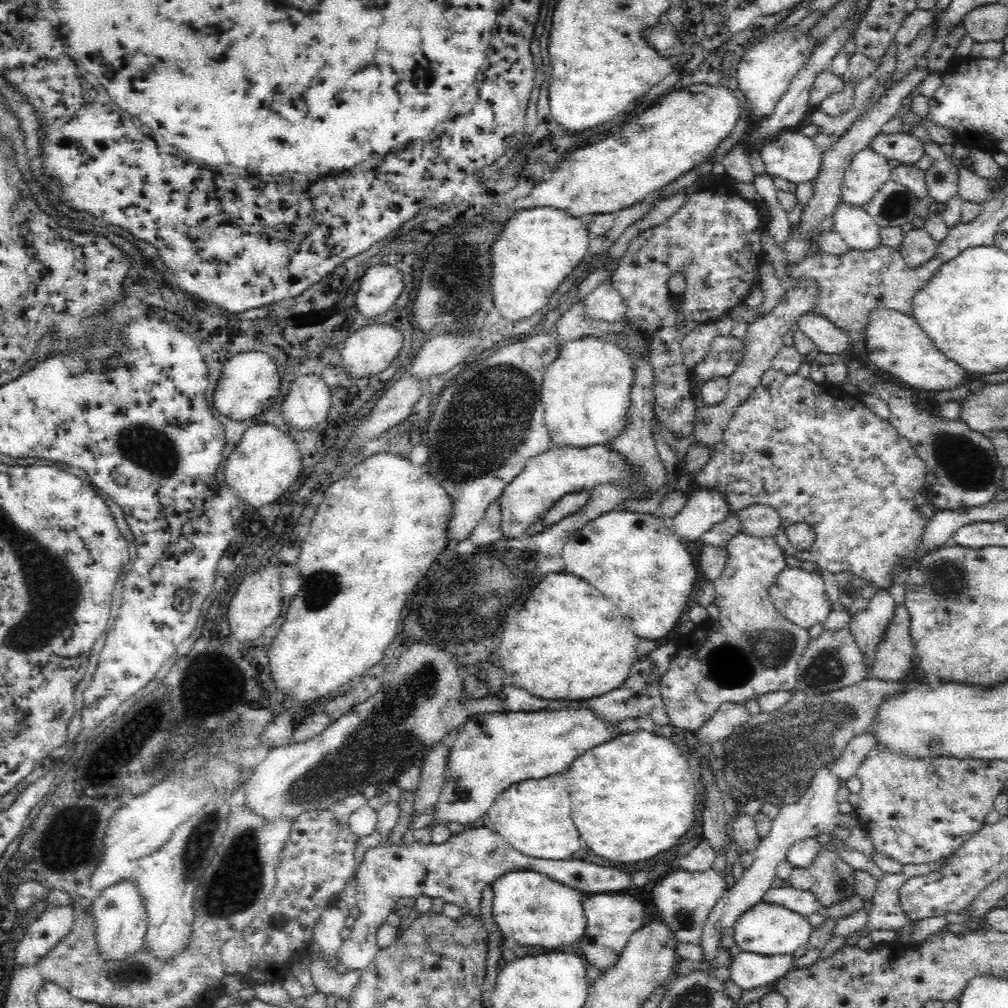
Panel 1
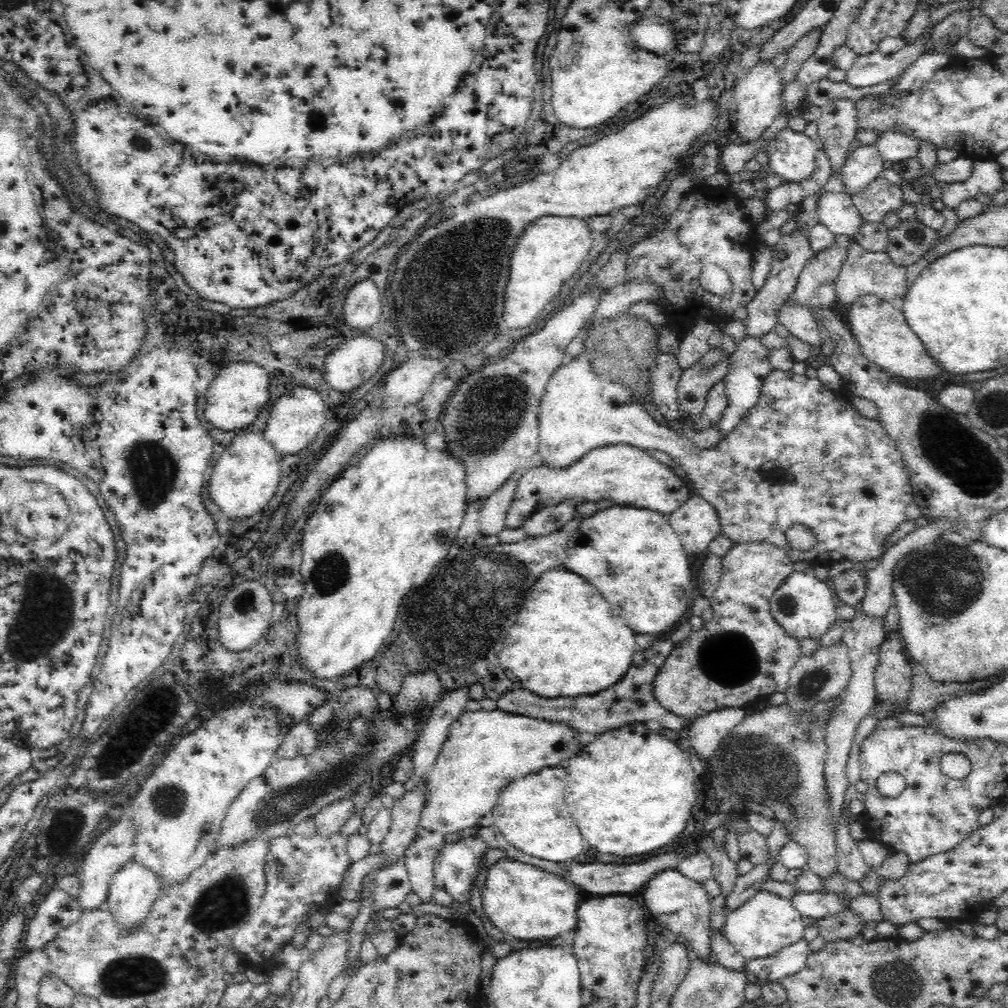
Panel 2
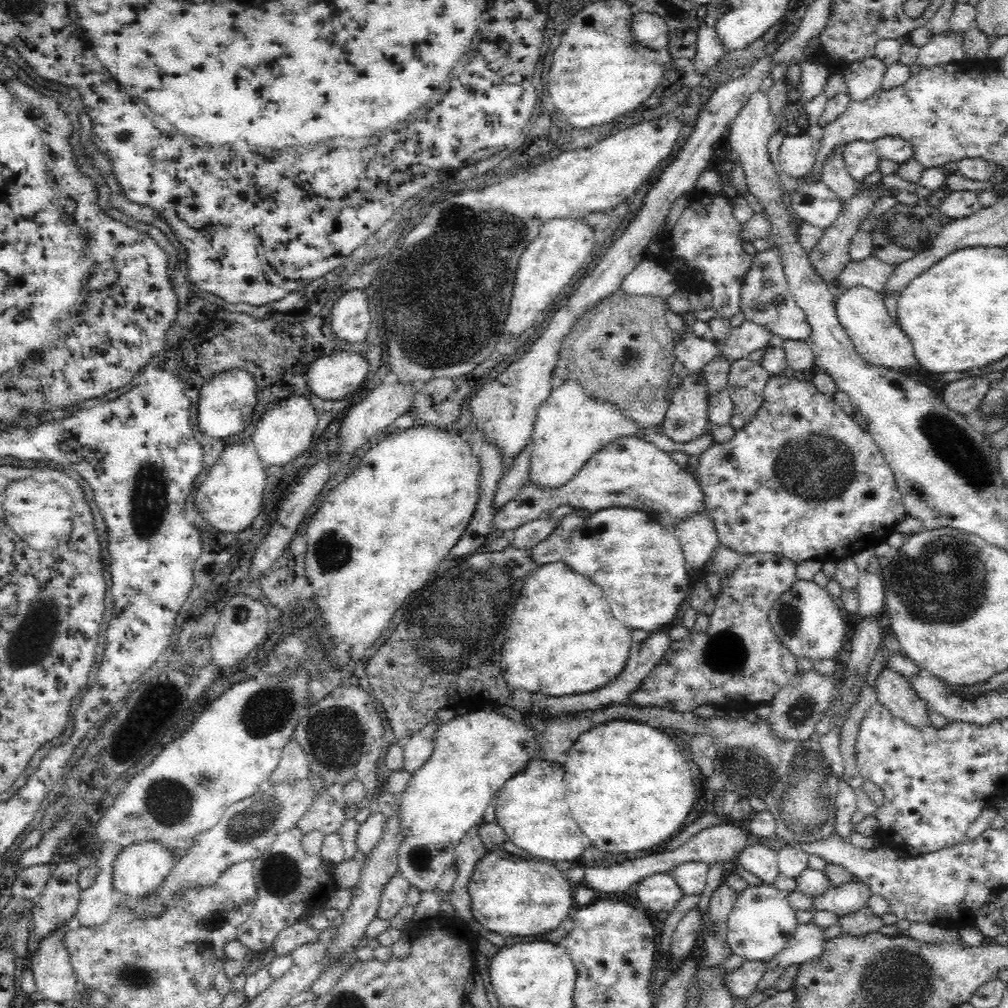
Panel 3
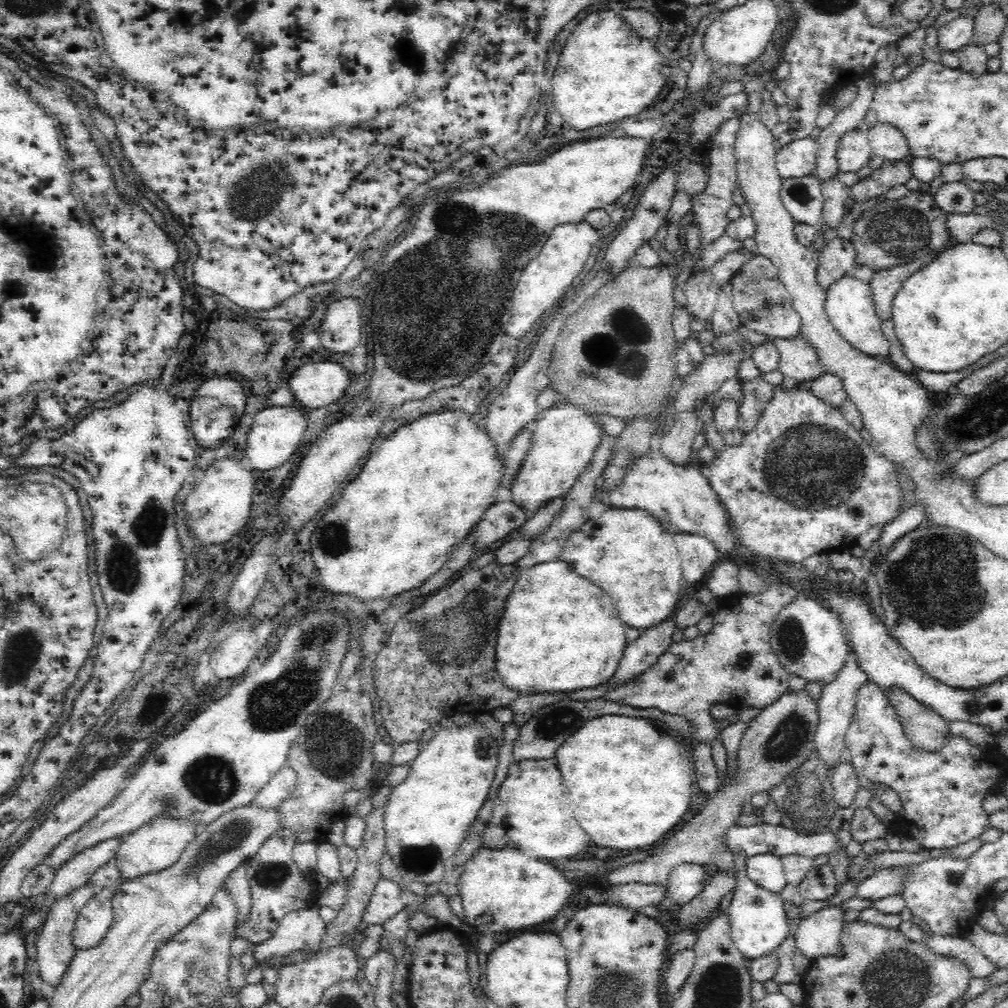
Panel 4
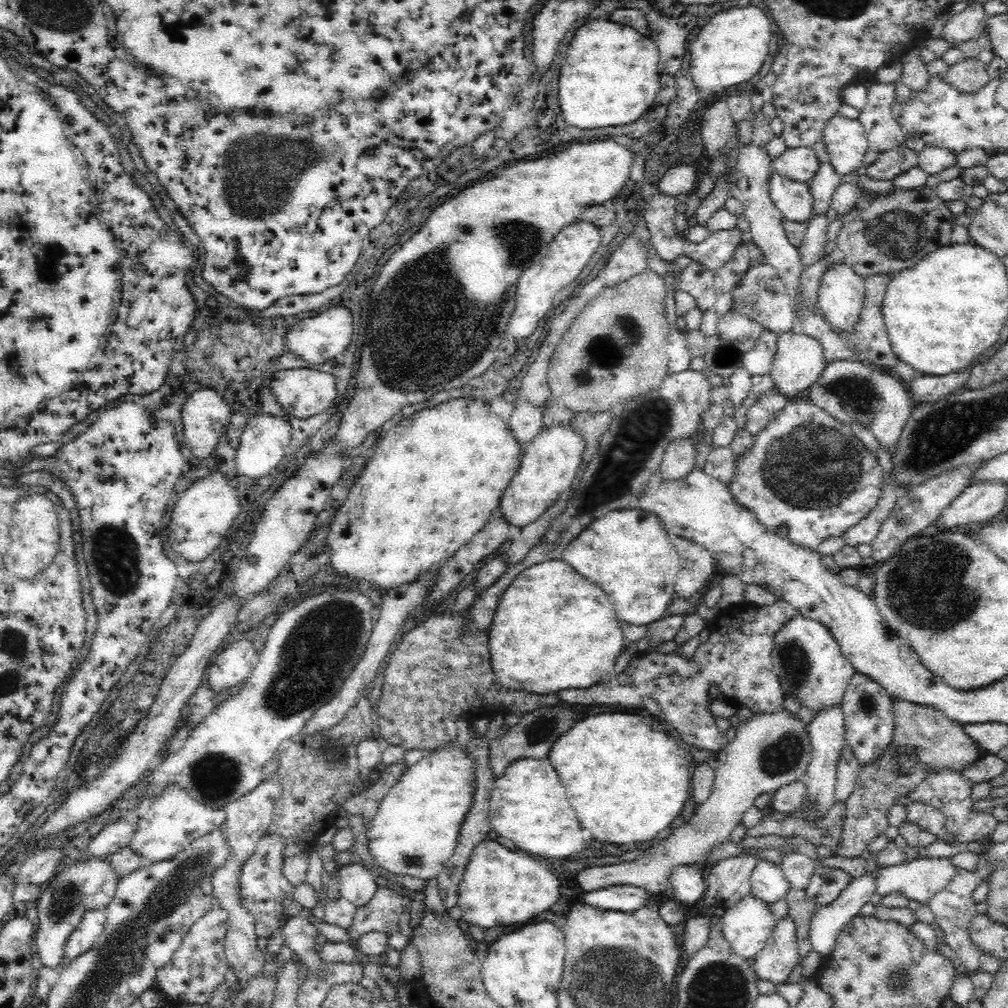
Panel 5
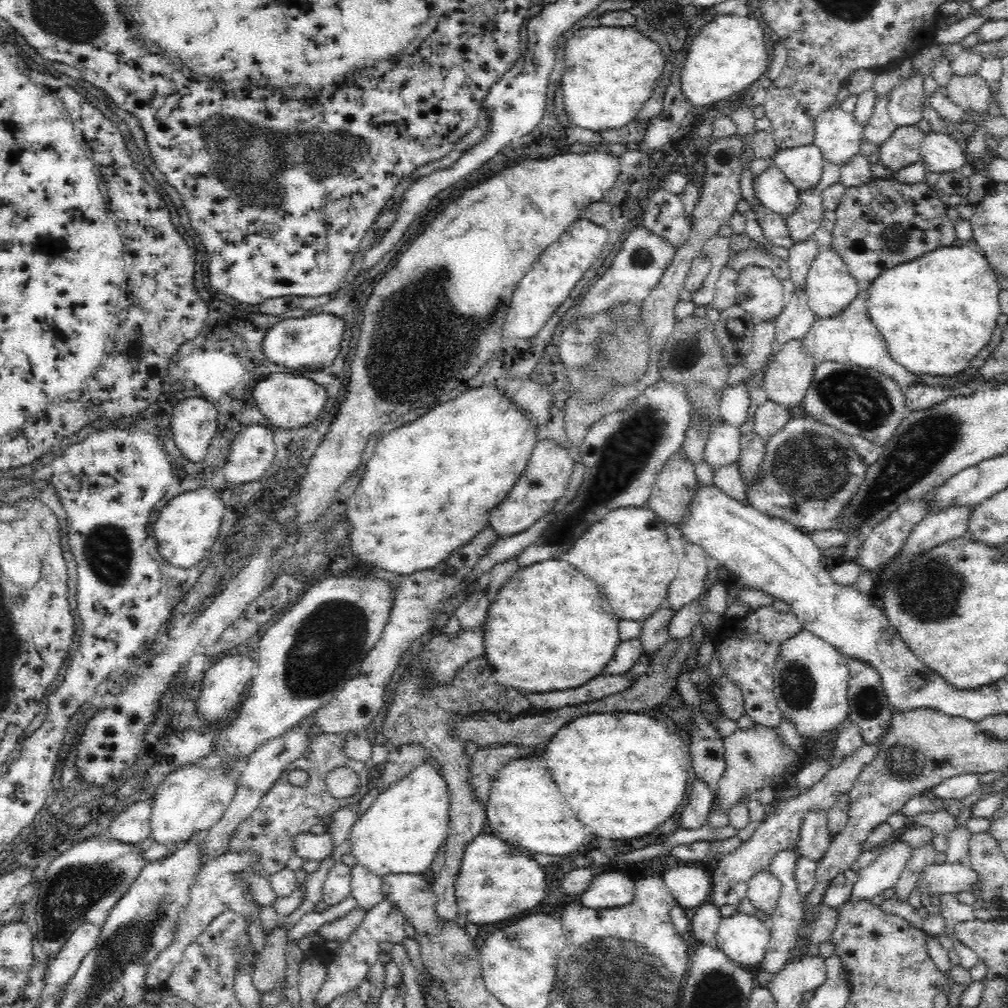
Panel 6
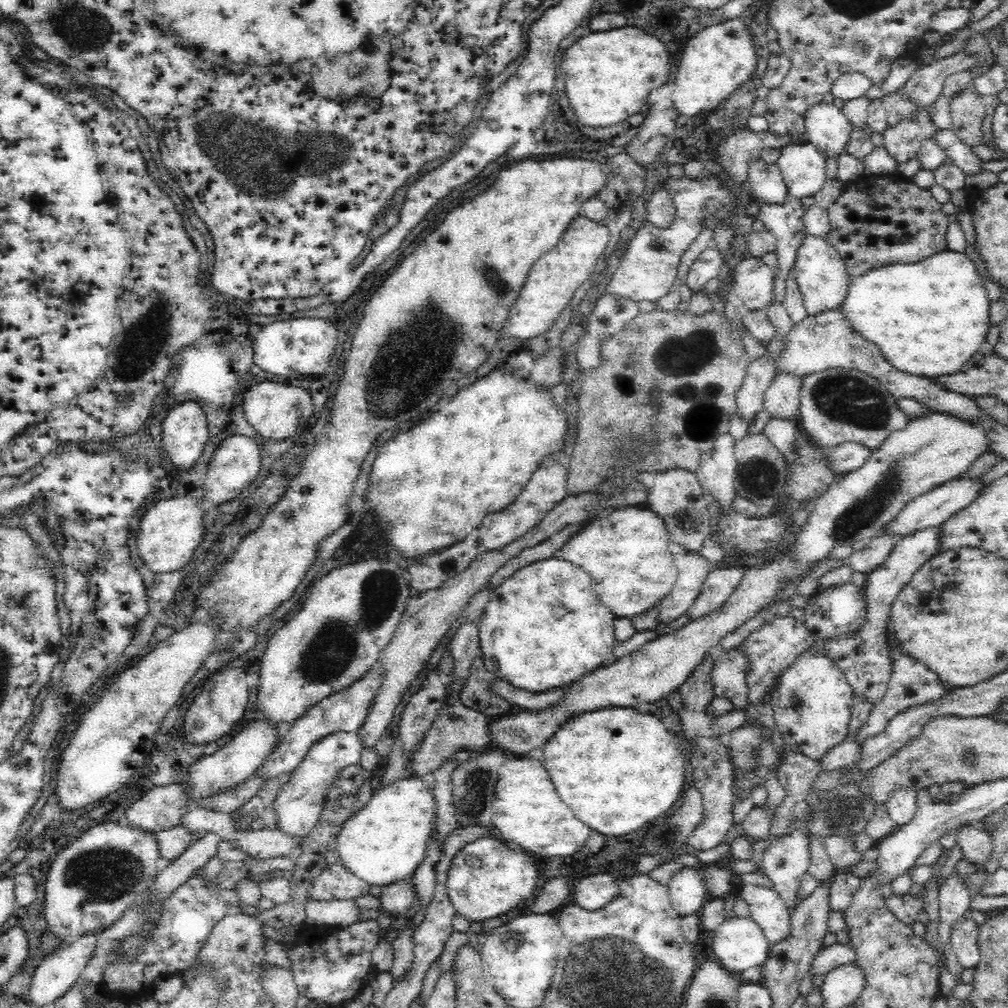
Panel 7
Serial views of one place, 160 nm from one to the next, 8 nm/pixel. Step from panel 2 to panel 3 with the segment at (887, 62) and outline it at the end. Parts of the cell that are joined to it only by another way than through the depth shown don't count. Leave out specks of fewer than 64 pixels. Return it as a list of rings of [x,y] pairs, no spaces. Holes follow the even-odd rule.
[[[875,55],[846,64],[843,76],[850,100],[864,100],[880,91],[880,82],[888,67]]]

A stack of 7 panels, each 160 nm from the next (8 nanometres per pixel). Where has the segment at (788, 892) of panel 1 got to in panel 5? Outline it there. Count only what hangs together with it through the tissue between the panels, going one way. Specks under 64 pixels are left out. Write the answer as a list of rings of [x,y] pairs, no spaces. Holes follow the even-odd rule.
[[[944,858],[916,859],[896,866],[886,866],[874,880],[874,891],[886,897],[902,894],[908,901],[926,904],[954,876],[956,867]]]

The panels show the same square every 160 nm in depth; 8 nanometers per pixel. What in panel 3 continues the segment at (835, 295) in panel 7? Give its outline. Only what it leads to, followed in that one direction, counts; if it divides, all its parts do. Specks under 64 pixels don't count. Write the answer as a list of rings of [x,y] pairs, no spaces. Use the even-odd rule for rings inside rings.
[[[854,287],[836,292],[836,315],[860,356],[874,366],[904,372],[918,366],[910,337],[894,320],[884,305],[884,294],[875,290]]]

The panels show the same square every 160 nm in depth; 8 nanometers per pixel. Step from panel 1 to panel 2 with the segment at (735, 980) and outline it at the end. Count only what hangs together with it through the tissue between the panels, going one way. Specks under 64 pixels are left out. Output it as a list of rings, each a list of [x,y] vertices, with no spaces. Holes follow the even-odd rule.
[[[803,938],[774,956],[747,958],[742,971],[748,984],[763,986],[766,982],[779,982],[785,976],[796,974],[804,968],[810,953],[808,942]]]

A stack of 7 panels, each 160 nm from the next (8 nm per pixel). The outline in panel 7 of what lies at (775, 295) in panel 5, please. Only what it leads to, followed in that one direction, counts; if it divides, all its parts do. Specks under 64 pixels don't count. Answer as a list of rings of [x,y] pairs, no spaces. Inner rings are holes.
[[[746,256],[733,272],[733,292],[746,311],[766,309],[774,301],[774,268],[758,257]]]

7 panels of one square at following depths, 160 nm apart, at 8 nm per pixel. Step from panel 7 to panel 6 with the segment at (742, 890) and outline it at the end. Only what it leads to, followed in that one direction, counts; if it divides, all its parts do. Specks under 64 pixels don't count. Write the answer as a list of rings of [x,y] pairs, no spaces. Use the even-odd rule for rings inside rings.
[[[768,869],[758,872],[749,881],[747,900],[768,917],[774,914],[781,895],[782,884]]]

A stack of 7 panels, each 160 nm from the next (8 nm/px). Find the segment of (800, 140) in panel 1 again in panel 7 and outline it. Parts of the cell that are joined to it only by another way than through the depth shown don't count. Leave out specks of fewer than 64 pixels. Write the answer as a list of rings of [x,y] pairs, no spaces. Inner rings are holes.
[[[810,142],[783,146],[776,164],[789,195],[795,199],[813,197],[827,181],[826,157]]]

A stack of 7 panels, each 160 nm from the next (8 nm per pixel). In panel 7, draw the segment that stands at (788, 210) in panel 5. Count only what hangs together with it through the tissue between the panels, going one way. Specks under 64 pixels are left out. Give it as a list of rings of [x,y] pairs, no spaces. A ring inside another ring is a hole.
[[[760,159],[750,162],[747,182],[753,196],[760,204],[786,203],[786,196],[789,195],[789,192],[777,164],[767,165]]]

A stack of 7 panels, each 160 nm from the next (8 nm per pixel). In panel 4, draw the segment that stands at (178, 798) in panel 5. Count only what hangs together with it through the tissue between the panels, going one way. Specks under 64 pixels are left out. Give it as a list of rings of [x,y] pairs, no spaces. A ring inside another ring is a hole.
[[[155,819],[154,822],[146,824],[140,830],[123,838],[114,857],[114,863],[120,871],[120,883],[128,883],[144,876],[157,874],[173,866],[199,830],[196,826],[189,826],[175,820]]]

